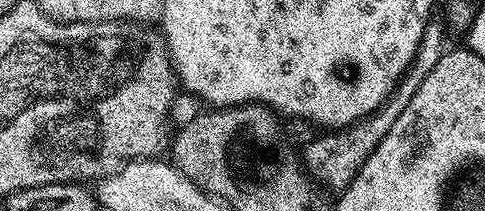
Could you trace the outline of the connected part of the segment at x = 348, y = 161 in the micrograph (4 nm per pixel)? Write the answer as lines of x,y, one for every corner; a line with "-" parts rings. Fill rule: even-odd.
438,17
431,18
429,25
424,29
424,37
420,37
420,45
412,65
406,70
406,74
398,80
397,85
394,86
394,92
378,106
378,109
371,115
365,115
358,122
350,124
349,127
331,130
327,134
330,135
327,139
314,139
307,145
306,152
303,150
300,158
308,168
309,174
317,182
319,179
328,190
340,193
354,180
356,173
364,165
364,161
376,149
376,145
380,145
380,141
384,141
384,137
388,137
388,129
392,129
392,125
396,125
400,113
404,113
404,109
408,109
408,101
412,101
412,97
416,97
416,89
420,89
424,77
428,77
428,73
432,73
432,69
436,69
436,61
440,61
440,57
446,54
448,50
446,35
448,36
448,28
445,22

